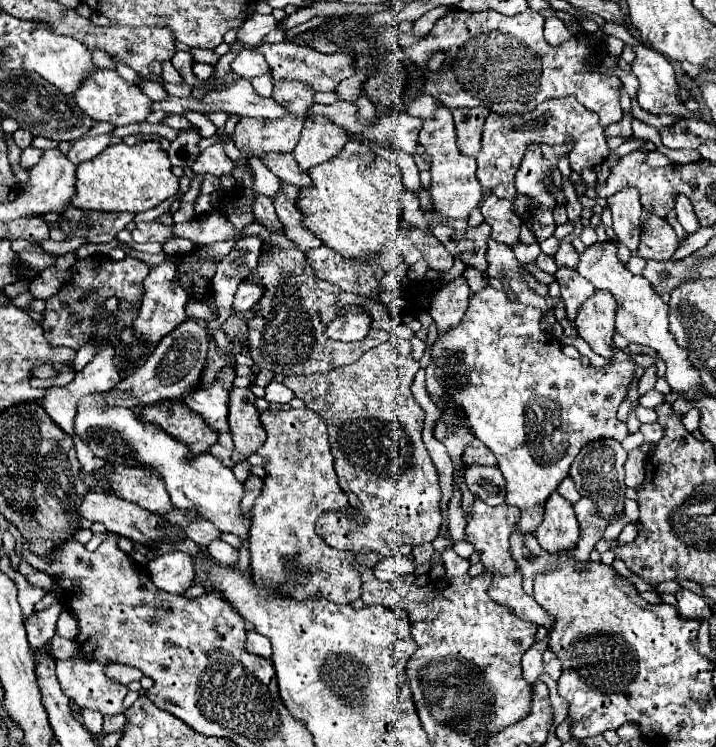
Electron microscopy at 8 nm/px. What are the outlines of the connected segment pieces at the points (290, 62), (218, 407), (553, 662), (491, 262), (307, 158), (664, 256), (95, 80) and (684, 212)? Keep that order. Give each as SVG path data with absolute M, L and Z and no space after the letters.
M279 42L279 44L259 44L259 54L265 56L271 68L273 84L281 78L293 78L311 84L317 92L333 92L341 80L357 72L355 56L351 54L319 54L297 42Z
M219 370L219 378L207 390L195 390L185 398L191 410L199 412L217 432L229 432L227 426L227 390L233 386L235 370Z
M547 650L547 652L543 654L543 666L545 666L547 674L549 674L553 680L557 680L557 678L561 676L561 662L559 662L559 658L557 658L555 654L551 654L551 650Z
M493 238L487 240L487 274L489 276L507 276L507 278L523 278L531 290L535 290L539 296L547 294L547 286L537 282L515 258L513 250L509 246L503 246L501 242L495 242Z
M311 114L301 130L301 140L293 156L301 170L323 164L333 158L347 142L347 132L323 114Z
M647 214L647 220L641 222L641 240L637 256L645 260L669 260L677 250L677 234L657 214Z
M97 68L97 72L91 78L87 78L87 82L83 82L83 86L79 86L79 90L75 90L73 100L93 120L97 120L97 122L105 120L115 126L143 122L151 112L151 100L145 94L141 94L141 90L137 86L131 86L115 70L107 70L107 68Z
M677 194L677 196L675 196L675 212L677 212L677 220L681 222L681 226L683 226L689 234L699 228L697 216L695 216L693 206L691 206L691 200L689 200L685 194Z

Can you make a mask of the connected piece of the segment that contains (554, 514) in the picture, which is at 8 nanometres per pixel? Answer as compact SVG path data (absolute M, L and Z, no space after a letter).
M557 492L551 494L551 498L547 498L545 502L543 522L535 530L535 538L547 552L575 548L579 540L579 524L575 518L573 504Z

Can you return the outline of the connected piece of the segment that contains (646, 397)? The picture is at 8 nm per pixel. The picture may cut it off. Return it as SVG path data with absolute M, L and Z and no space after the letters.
M649 390L647 394L643 394L641 398L639 398L639 404L641 406L647 406L647 408L655 408L655 406L659 406L659 404L663 404L665 402L665 394L661 394L661 392L657 392L657 390Z

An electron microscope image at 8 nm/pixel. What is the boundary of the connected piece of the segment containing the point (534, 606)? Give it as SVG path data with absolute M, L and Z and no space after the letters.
M475 498L471 512L465 516L467 518L467 526L465 526L465 540L473 544L475 552L479 552L481 556L481 564L485 566L485 572L491 574L493 582L487 590L487 594L491 594L491 598L507 608L511 608L519 618L523 620L531 620L537 622L539 626L551 628L553 624L553 616L549 616L535 600L533 596L523 592L521 586L521 576L517 574L517 566L509 554L509 534L511 534L511 526L517 524L519 520L519 510L515 510L515 506L509 504L501 504L501 506L487 506L483 502L479 502L479 498Z

